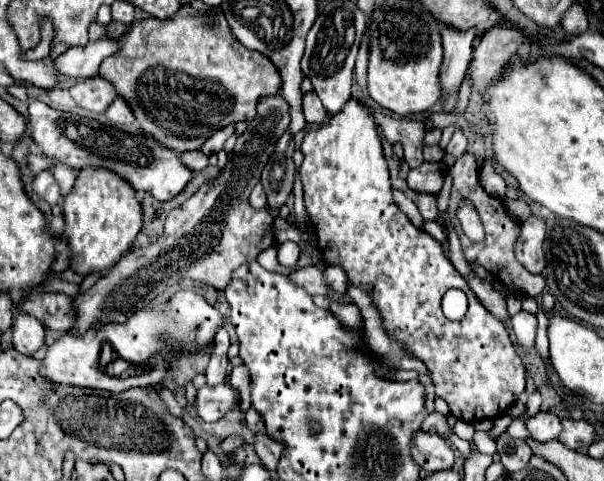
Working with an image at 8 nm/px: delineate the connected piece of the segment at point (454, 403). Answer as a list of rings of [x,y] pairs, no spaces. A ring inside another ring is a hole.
[[[350,99],[338,115],[330,117],[328,123],[306,133],[300,151],[304,153],[304,161],[300,165],[304,207],[316,231],[316,245],[322,263],[326,267],[342,267],[346,285],[358,287],[370,295],[372,303],[378,307],[388,339],[400,343],[404,351],[426,363],[436,397],[442,397],[448,403],[454,417],[466,423],[476,423],[504,415],[526,389],[526,367],[518,357],[506,327],[480,303],[454,265],[444,259],[440,243],[426,231],[414,227],[392,201],[390,173],[372,115],[362,109],[356,99]],[[448,289],[460,289],[468,297],[468,313],[462,321],[448,321],[442,313],[440,301]]]

